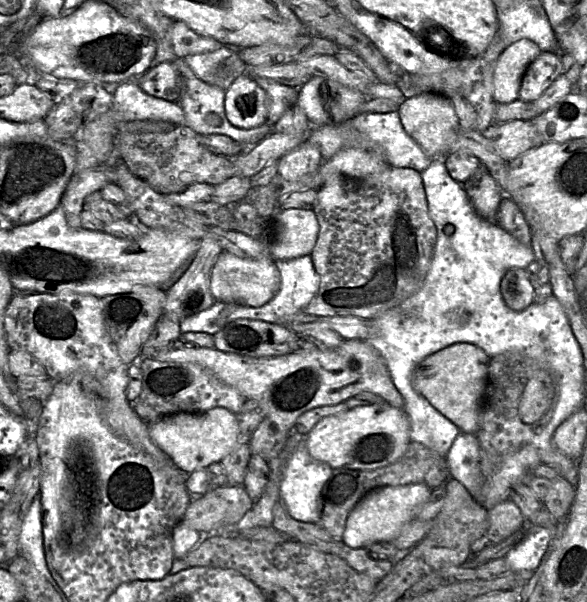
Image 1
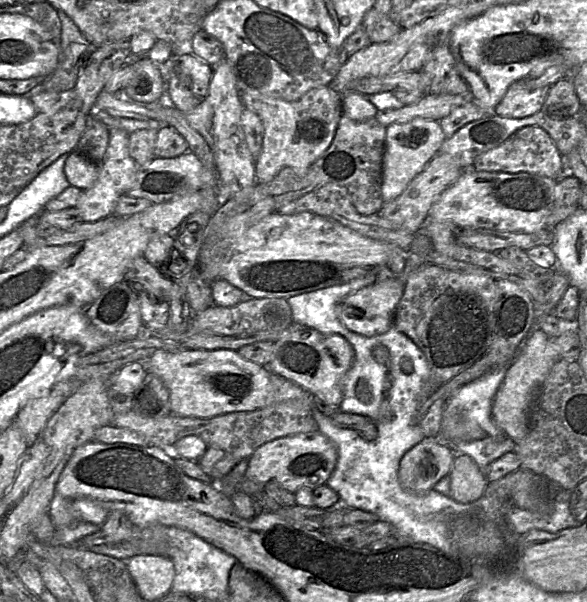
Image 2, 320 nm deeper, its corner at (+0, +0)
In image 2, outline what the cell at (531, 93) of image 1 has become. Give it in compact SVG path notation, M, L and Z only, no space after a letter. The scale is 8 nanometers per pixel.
M518 80L509 86L494 113L507 118L524 118L542 109L550 88L529 89L523 81Z

